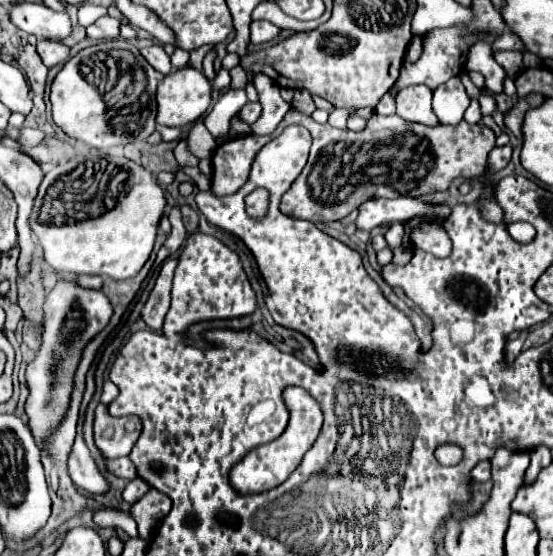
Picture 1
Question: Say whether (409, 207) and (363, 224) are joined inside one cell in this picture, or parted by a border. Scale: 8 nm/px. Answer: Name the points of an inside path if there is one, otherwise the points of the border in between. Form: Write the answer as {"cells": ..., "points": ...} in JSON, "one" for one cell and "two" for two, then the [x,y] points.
{"cells":"one","points":[[386,217]]}

